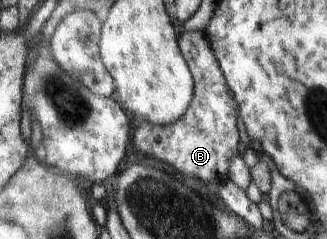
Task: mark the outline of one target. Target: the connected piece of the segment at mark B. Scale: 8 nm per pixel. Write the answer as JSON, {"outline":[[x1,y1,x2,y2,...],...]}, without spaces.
{"outline":[[203,31,183,32,183,35,179,36,179,49,194,81,189,107,176,122,169,125,143,121,133,133,133,141,137,151,151,155,165,165,171,165,181,175,199,179,207,185,219,185,228,180,231,160,238,155,239,115,236,100]]}

